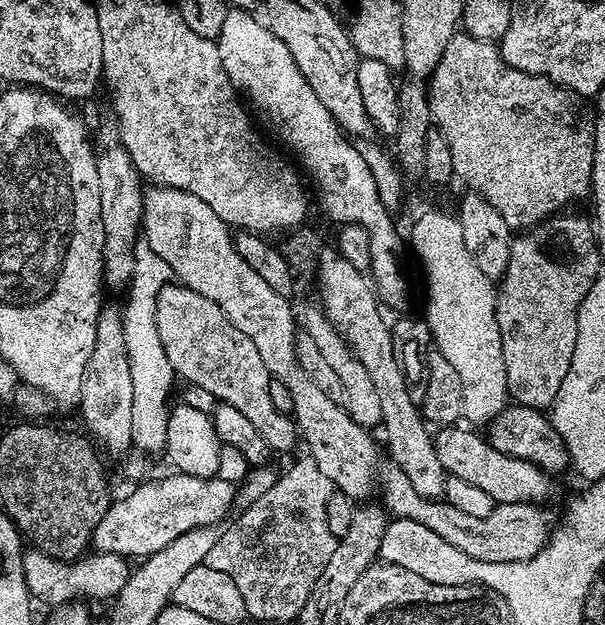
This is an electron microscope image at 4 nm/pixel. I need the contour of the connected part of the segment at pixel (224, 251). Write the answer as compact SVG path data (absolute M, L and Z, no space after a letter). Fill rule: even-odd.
M153 185L150 188L145 191L144 242L148 243L149 248L159 257L163 257L163 261L167 261L170 272L180 286L189 287L192 291L207 297L209 301L215 301L219 309L227 313L231 325L235 325L239 333L247 333L247 337L251 337L251 342L259 352L263 365L267 365L267 373L270 377L283 381L283 385L291 393L292 418L296 422L303 443L309 446L308 458L313 459L315 465L319 465L323 477L327 477L336 490L342 491L351 500L365 501L378 487L381 490L380 502L390 516L419 521L419 525L427 525L431 533L439 533L443 541L455 545L463 553L479 561L523 561L535 557L542 551L551 538L551 526L549 527L548 513L536 502L501 501L493 506L487 517L471 517L471 513L463 513L455 509L455 505L420 495L411 485L411 481L407 481L407 473L403 473L403 469L399 469L396 463L387 457L379 443L377 448L376 441L369 436L372 434L366 428L360 427L345 412L341 403L331 401L331 397L327 397L327 393L323 393L323 389L319 389L319 385L315 385L315 381L311 381L311 377L303 373L299 365L299 357L295 353L299 323L298 320L297 323L293 320L293 311L289 308L290 300L286 296L275 293L275 289L271 289L271 285L267 285L267 281L263 281L263 277L259 277L259 273L255 273L255 269L251 269L251 265L247 265L247 261L239 257L231 228L223 221L223 217L219 217L219 213L215 213L215 209L207 205L207 201L199 201L199 197L186 191L160 185Z

